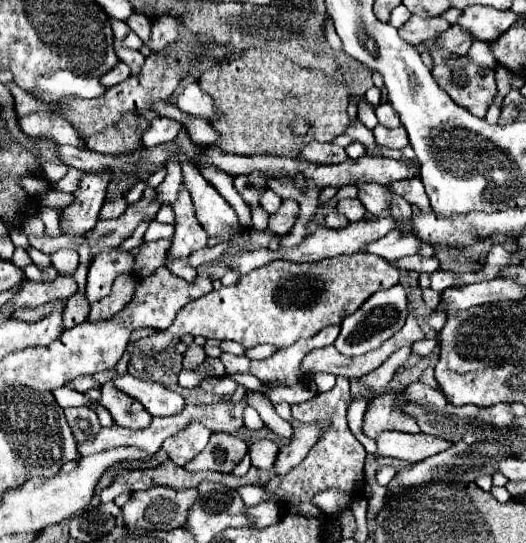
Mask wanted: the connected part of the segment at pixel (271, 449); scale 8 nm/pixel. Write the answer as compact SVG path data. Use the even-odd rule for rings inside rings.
M261 439L257 443L253 443L249 447L249 457L251 457L251 465L257 469L271 469L275 463L279 447L269 441L269 439Z

